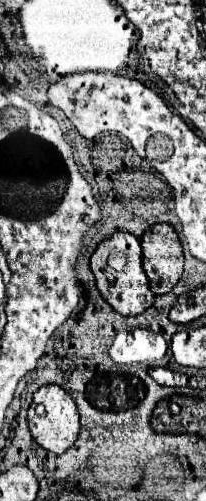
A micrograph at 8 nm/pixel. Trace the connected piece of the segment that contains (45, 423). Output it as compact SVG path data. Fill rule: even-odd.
M48 384L42 386L34 394L34 402L28 408L28 422L34 440L48 452L62 454L66 452L78 438L80 432L80 418L76 402L70 394L56 386ZM36 404L44 404L44 414L38 416L34 412Z

